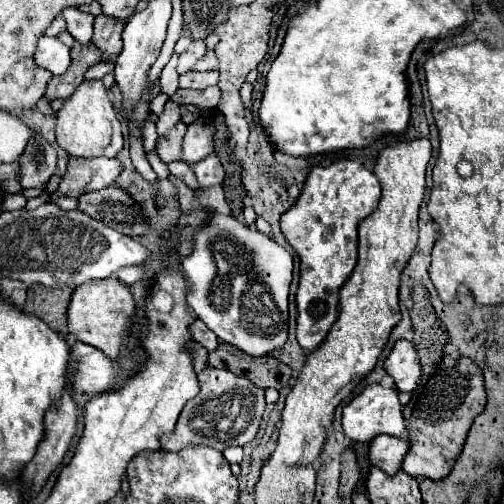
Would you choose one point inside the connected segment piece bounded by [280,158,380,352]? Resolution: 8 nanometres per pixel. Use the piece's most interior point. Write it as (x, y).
(321, 226)

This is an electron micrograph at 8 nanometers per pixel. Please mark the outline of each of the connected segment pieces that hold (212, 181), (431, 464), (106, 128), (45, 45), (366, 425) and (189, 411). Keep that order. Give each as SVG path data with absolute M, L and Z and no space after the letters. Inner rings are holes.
M210 154L208 158L192 164L192 170L196 174L200 188L212 188L216 184L222 184L222 180L224 180L224 168L216 154Z
M444 356L436 374L430 378L424 394L418 398L412 420L408 424L408 454L402 460L402 470L410 476L440 480L450 474L454 460L466 440L474 418L486 406L486 390L482 370L470 358Z
M100 80L96 82L82 82L78 90L62 104L62 108L56 114L56 142L68 156L106 156L114 158L122 144L122 126L114 112L114 106L108 98L108 90Z
M40 36L38 48L34 52L34 62L52 74L64 74L70 66L70 48L66 48L58 38Z
M368 384L350 404L344 406L342 426L344 426L344 434L348 434L348 438L356 442L370 442L378 434L402 436L406 426L402 418L402 404L398 400L398 390L384 388L380 384Z
M212 366L198 374L198 384L200 384L198 396L186 402L178 418L176 430L162 440L162 448L168 452L176 452L188 446L204 444L222 452L228 446L244 446L250 440L254 440L266 406L264 390L254 386L248 378Z

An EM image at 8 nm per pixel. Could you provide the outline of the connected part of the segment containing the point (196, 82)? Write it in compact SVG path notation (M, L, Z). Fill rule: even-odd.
M188 72L184 76L180 76L180 88L196 88L196 90L204 90L212 84L218 84L218 72Z

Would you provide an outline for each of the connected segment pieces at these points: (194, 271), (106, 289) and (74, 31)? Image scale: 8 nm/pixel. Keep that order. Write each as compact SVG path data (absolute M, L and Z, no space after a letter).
M212 214L208 226L200 228L194 238L194 250L182 260L186 280L192 286L188 306L222 342L228 342L248 356L266 356L288 340L288 290L292 282L292 256L286 248L258 230L238 222L234 216Z
M108 278L96 284L94 282L84 284L72 292L72 298L68 304L68 330L76 336L76 340L98 348L108 358L116 360L132 316L134 316L134 300L132 300L130 288L118 282L116 278Z
M66 8L62 12L66 24L68 24L68 32L72 34L74 40L78 40L80 44L90 44L92 40L92 26L94 26L94 16L84 14L76 8Z

